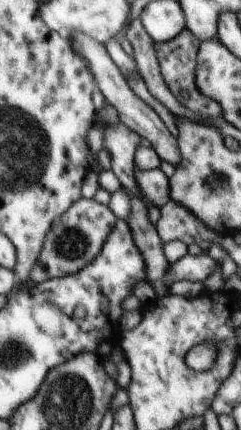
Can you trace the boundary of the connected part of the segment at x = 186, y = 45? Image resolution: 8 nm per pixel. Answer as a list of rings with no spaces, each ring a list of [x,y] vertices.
[[[184,27],[182,32],[179,32],[172,40],[165,43],[154,43],[161,73],[165,83],[169,86],[169,90],[177,99],[190,110],[197,112],[199,115],[209,117],[217,117],[222,115],[220,105],[211,98],[208,98],[202,91],[199,90],[196,84],[195,70],[197,65],[197,52],[201,40],[198,40],[188,27]]]

